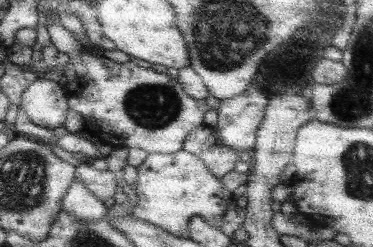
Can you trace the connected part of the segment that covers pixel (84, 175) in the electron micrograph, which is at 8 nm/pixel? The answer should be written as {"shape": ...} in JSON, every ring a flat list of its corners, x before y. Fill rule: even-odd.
{"shape":[[88,163,76,166,75,175,82,182,82,186,102,202,114,197,117,189,124,186,117,183,114,173,109,170,96,171]]}

